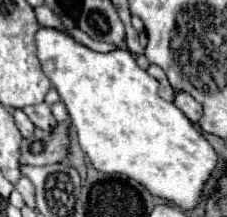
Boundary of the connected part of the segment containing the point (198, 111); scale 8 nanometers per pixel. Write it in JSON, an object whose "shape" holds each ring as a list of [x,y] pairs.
{"shape":[[[176,93],[176,99],[174,99],[174,105],[192,121],[192,123],[198,123],[200,117],[202,117],[202,105],[188,93]]]}

